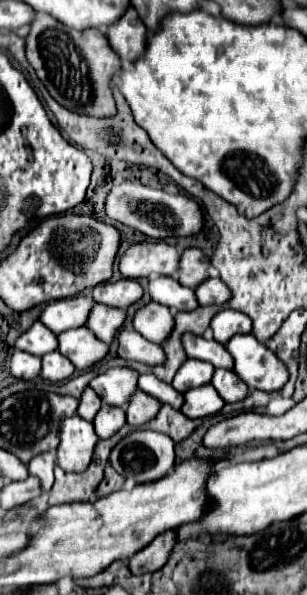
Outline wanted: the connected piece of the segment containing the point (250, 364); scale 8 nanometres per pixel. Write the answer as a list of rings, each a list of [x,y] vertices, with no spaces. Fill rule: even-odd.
[[[236,334],[226,344],[234,358],[234,372],[252,388],[262,392],[276,392],[286,384],[288,372],[286,364],[260,344],[254,334]]]

